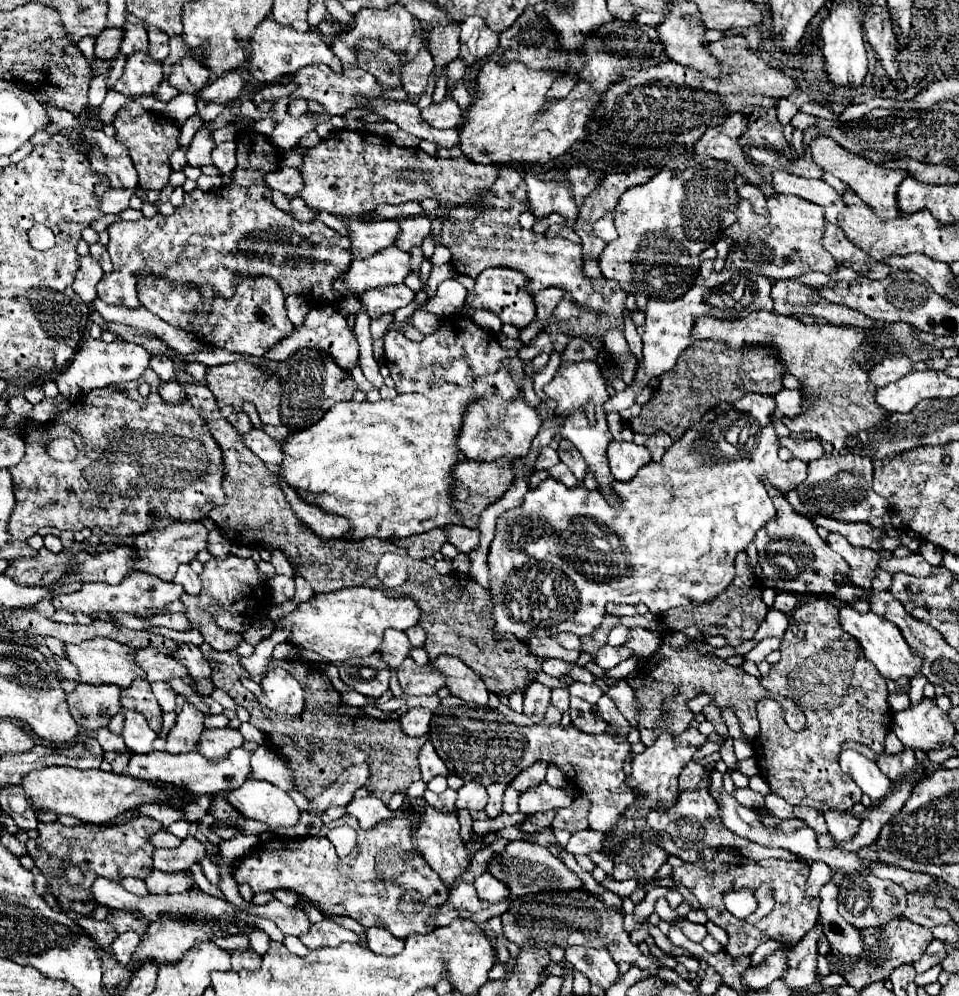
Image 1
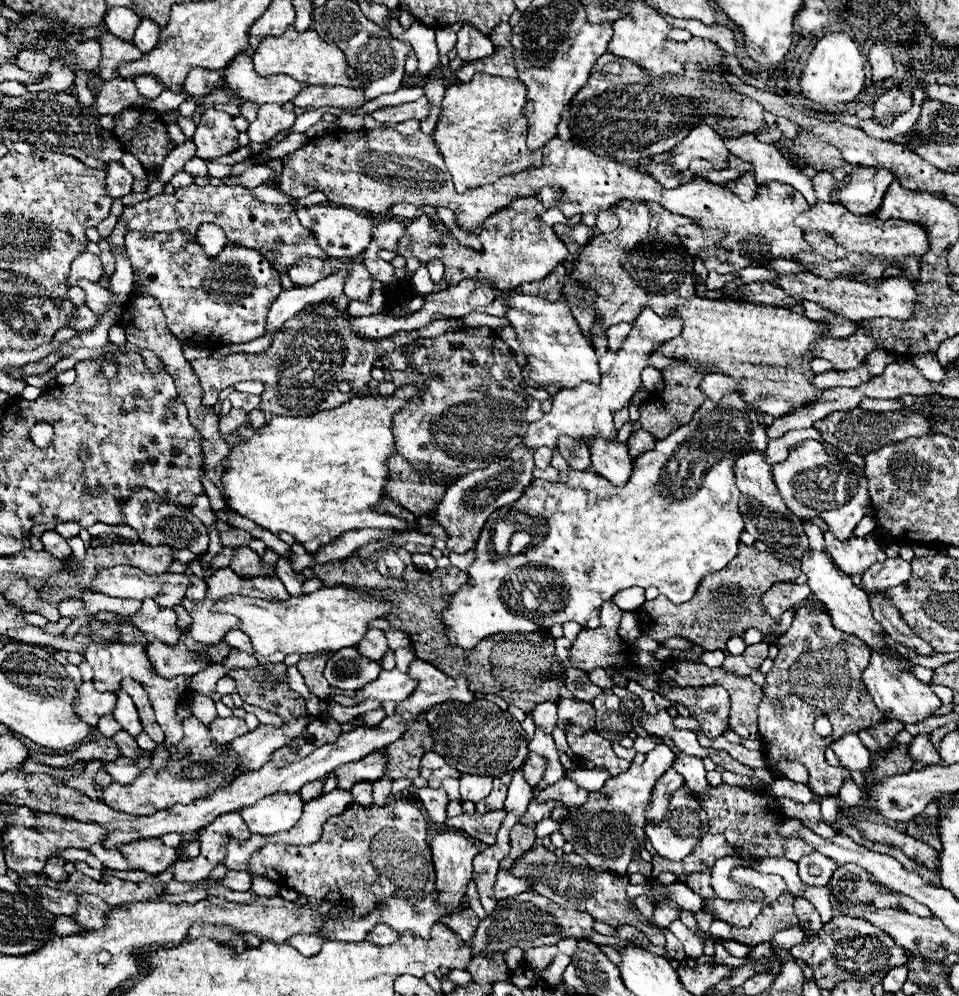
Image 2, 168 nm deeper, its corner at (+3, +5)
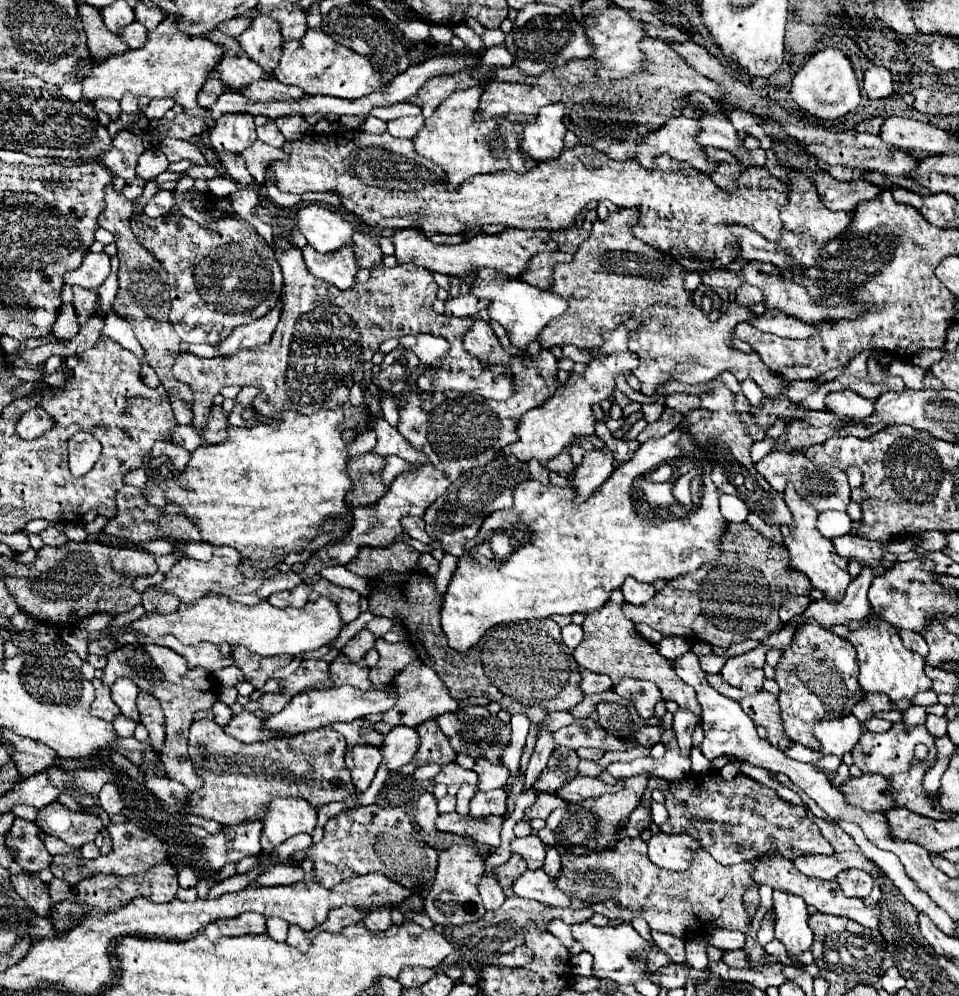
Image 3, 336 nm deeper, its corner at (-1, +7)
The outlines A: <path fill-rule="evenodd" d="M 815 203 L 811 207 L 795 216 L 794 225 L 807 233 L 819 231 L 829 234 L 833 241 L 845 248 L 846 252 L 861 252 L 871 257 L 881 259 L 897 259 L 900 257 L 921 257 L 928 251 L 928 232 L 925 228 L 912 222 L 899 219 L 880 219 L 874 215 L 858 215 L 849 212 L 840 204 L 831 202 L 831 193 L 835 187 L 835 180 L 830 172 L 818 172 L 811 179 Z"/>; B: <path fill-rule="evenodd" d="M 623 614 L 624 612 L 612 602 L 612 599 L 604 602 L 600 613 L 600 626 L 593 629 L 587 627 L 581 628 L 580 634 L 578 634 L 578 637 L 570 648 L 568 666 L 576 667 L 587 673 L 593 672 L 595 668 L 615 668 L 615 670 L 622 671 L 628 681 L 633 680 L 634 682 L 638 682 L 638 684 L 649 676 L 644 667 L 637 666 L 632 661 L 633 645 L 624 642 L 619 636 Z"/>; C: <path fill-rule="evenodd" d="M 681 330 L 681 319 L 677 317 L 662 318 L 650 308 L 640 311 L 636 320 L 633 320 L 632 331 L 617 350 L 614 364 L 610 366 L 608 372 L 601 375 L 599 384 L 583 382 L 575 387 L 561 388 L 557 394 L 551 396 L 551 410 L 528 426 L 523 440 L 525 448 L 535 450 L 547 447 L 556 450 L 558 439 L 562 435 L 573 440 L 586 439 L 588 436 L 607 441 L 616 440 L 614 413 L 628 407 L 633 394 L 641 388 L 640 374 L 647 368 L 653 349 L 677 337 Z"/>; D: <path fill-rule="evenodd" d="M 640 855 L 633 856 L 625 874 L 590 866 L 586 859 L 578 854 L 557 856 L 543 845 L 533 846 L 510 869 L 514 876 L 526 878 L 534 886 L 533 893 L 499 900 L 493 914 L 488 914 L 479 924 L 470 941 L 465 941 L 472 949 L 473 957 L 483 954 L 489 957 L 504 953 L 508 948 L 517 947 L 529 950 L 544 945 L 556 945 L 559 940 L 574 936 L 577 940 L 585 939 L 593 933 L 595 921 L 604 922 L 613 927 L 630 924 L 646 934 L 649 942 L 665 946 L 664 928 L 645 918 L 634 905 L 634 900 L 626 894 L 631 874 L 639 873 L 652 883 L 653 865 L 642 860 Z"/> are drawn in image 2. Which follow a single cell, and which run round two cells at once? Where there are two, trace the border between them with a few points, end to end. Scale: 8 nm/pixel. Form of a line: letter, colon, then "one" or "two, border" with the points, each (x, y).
A: one
B: one
C: one
D: two, border (534, 891), (566, 909), (585, 911), (594, 921)

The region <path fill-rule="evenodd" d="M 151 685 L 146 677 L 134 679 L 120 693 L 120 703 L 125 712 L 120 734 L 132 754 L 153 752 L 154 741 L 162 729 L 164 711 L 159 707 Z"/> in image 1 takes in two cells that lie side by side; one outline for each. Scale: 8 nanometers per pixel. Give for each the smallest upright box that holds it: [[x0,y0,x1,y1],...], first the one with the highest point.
[[120,677,164,734],[120,710,158,754]]

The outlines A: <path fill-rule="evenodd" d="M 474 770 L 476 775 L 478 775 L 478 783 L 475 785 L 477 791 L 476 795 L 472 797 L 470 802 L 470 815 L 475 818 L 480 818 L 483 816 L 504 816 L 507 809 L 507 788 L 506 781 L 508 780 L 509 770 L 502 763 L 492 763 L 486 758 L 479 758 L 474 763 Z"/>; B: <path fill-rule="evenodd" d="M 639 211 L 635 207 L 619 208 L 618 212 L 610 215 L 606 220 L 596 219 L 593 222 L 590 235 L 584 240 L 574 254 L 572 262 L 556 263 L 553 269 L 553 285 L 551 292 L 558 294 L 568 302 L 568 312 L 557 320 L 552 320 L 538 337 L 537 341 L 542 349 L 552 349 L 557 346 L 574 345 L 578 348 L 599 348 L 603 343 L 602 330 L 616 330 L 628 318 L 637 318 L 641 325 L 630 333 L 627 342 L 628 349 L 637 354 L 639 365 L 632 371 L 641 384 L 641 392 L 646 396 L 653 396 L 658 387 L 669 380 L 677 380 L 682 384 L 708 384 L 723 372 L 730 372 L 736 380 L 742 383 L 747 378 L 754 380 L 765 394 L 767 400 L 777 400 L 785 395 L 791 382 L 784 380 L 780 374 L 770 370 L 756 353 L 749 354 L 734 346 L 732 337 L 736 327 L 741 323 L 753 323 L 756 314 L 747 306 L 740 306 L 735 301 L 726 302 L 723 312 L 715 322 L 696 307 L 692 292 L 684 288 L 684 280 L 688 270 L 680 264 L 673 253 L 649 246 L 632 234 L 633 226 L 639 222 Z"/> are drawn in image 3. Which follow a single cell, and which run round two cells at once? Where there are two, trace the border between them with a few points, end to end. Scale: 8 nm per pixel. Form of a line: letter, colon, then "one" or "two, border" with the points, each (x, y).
A: two, border (504, 787), (490, 789), (477, 791)
B: one

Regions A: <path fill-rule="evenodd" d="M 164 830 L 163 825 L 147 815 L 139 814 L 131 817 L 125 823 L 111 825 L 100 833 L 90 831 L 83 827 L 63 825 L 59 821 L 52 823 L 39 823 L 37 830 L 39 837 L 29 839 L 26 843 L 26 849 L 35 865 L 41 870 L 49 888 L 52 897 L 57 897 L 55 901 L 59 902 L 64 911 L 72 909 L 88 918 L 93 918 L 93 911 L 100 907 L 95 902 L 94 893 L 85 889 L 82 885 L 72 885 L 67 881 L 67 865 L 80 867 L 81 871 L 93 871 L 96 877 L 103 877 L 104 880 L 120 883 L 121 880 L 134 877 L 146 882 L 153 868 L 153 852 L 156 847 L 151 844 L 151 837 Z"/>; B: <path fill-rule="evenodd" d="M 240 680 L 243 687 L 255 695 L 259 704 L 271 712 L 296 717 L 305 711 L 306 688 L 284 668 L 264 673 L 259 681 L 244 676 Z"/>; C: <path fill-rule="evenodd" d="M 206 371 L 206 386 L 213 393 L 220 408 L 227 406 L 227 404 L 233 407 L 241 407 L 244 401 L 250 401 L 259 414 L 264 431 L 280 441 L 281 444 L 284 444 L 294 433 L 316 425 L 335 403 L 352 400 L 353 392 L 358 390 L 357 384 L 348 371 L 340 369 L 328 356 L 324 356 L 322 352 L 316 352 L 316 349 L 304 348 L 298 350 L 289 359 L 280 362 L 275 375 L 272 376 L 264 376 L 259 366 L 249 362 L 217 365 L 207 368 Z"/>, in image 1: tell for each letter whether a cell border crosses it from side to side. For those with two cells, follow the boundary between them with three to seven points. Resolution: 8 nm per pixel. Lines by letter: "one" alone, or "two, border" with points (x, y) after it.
A: one
B: one
C: one

